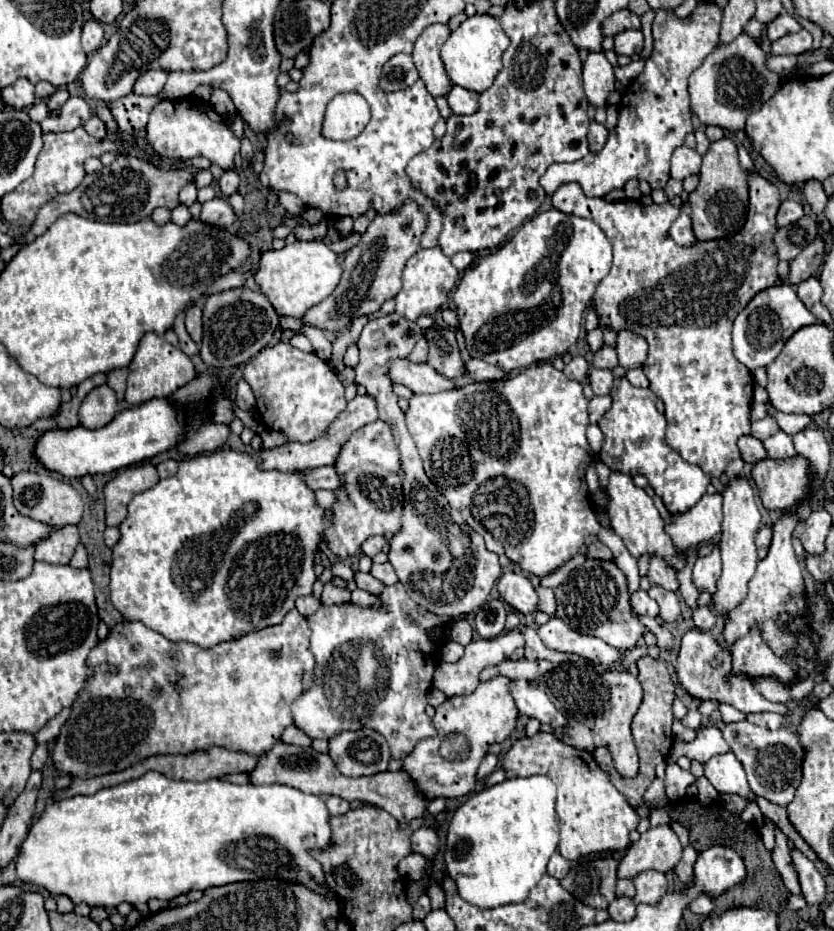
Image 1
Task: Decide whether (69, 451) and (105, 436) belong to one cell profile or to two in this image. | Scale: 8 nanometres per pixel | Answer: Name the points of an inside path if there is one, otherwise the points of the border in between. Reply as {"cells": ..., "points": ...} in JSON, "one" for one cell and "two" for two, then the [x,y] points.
{"cells":"one","points":[[85,449]]}

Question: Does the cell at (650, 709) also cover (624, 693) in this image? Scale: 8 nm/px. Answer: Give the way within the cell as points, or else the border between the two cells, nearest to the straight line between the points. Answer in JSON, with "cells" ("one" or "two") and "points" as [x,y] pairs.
{"cells":"two","points":[[639,763],[639,755],[632,737],[631,724],[634,720],[634,715],[636,715],[642,704],[643,689],[635,673]]}

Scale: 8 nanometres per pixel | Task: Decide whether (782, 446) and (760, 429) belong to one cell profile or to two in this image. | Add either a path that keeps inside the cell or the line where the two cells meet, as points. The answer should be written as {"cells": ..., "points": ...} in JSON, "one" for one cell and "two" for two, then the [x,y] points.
{"cells":"two","points":[[762,441],[764,441],[764,439],[768,439],[768,437],[772,437],[772,435],[775,435],[776,433],[778,433],[778,431],[781,430]]}

